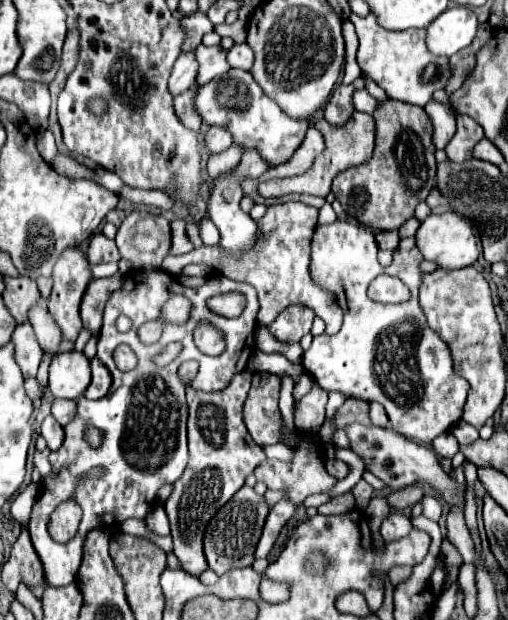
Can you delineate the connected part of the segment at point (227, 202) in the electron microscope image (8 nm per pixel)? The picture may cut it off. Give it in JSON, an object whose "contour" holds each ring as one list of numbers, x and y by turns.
{"contour":[[244,151,240,163,234,169,230,169,228,173,216,177,214,183,212,183,212,189,210,189,210,195,208,195,208,201,206,201,208,215,210,215,212,223,220,229,220,235,222,235,220,247,234,253,234,255,238,255,240,251,248,251,256,243,256,229,258,229,256,221,240,209,240,201,244,197,242,181,248,179,248,177,258,179,266,169,268,169,268,165,256,155,256,151]]}

